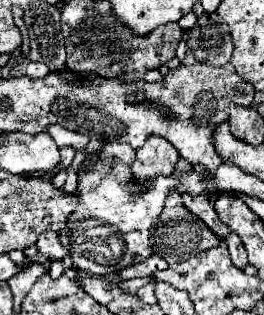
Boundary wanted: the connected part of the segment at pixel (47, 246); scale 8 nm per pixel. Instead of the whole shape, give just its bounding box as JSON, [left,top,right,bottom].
[36,230,68,260]

